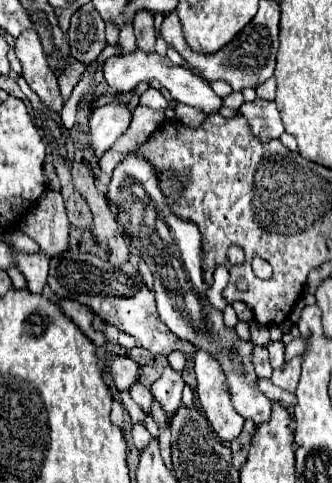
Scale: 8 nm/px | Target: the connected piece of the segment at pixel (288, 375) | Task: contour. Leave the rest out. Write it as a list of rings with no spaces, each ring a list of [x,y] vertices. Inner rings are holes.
[[[300,356],[292,358],[290,362],[286,362],[280,370],[274,370],[272,374],[272,382],[288,392],[294,392],[296,384],[298,384],[298,378],[300,378]]]

